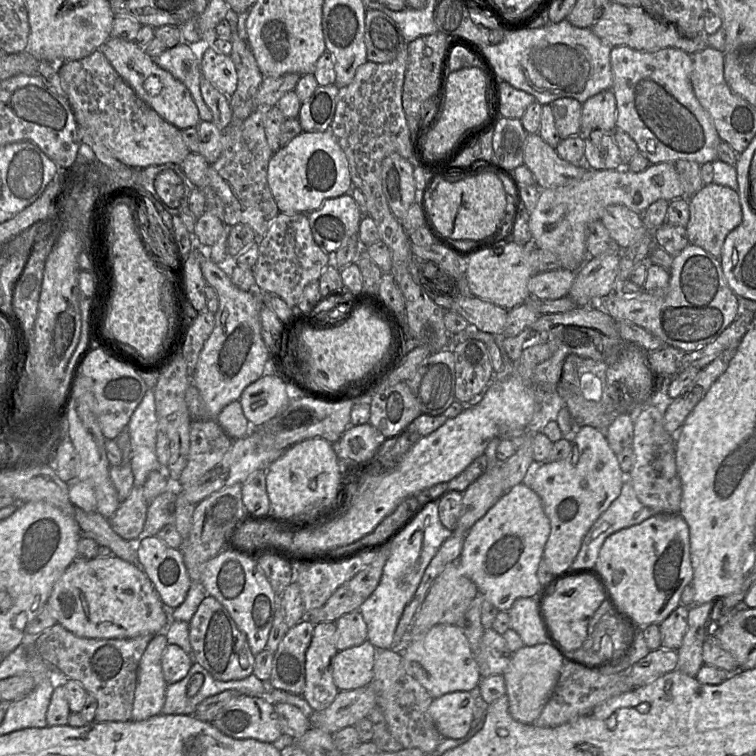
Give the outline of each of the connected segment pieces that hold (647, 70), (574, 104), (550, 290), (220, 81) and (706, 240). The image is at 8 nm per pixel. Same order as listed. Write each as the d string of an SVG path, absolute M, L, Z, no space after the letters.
M615 46L611 49L610 64L613 75L612 91L617 106L616 129L630 135L651 164L675 164L679 160L689 160L703 165L718 159L717 148L722 140L693 91L690 80L692 55L678 48L638 51L627 46Z
M563 97L550 103L555 127L561 139L581 133L582 104L574 98Z
M556 269L536 273L528 282L531 297L538 299L559 299L569 294L576 271Z
M212 46L204 49L201 73L226 96L231 96L237 88L237 71L230 55L225 55Z
M711 182L688 199L690 217L686 225L688 240L719 258L727 234L740 225L743 218L736 190Z

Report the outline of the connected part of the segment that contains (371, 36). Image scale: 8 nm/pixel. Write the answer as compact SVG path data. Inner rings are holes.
M375 9L366 10L364 41L367 61L375 63L391 62L407 44L397 23Z

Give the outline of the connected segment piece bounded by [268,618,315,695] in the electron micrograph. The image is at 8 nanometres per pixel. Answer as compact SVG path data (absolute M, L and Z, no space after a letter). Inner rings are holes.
M304 618L290 628L274 653L269 684L275 689L302 695L305 687L305 655L314 626Z

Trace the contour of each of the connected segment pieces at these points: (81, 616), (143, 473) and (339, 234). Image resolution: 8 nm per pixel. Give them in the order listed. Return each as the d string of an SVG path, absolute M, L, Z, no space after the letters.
M117 556L74 560L56 581L47 600L57 622L78 637L127 639L164 632L170 611L137 563Z
M148 388L127 424L131 443L131 470L134 486L143 486L148 474L161 469L156 456L158 420L153 388Z
M349 194L327 199L318 209L306 214L315 242L327 254L335 253L350 237L358 235L363 218L355 200Z

